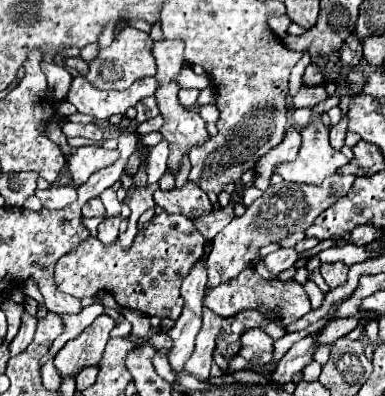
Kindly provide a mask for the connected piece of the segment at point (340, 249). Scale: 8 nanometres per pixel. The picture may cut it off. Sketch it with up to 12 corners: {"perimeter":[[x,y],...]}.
{"perimeter":[[351,242],[319,250],[321,262],[343,260],[349,266],[369,258]]}

